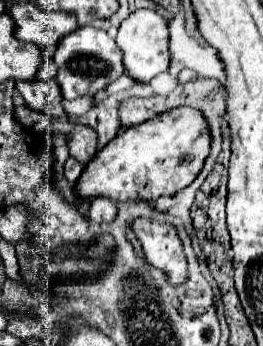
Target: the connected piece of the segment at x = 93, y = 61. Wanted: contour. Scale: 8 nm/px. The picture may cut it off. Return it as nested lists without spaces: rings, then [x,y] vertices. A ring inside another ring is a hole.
[[[82,26],[82,28],[78,28],[78,32],[64,36],[62,42],[58,44],[54,62],[58,66],[56,80],[58,80],[66,100],[74,100],[78,96],[94,98],[100,90],[104,90],[116,78],[126,74],[126,68],[122,64],[122,52],[116,46],[114,38],[110,38],[104,30],[96,30],[90,26]]]

